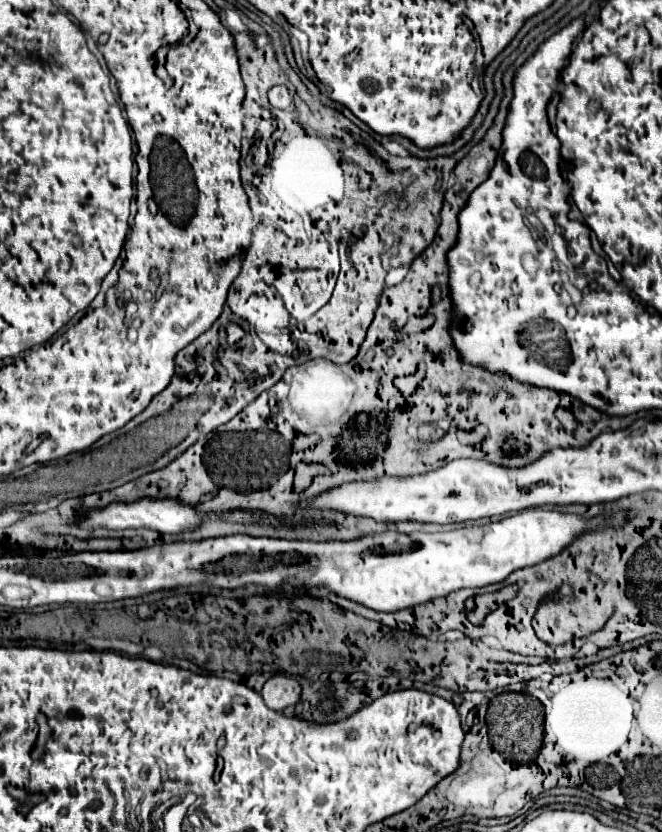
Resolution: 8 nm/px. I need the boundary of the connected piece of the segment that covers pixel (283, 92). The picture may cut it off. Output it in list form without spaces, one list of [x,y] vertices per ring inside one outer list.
[[[276,85],[276,87],[272,87],[272,89],[268,91],[268,101],[270,101],[270,105],[272,105],[272,107],[286,109],[286,107],[290,105],[292,97],[290,97],[290,93],[288,93],[288,89],[286,89],[286,87]]]

